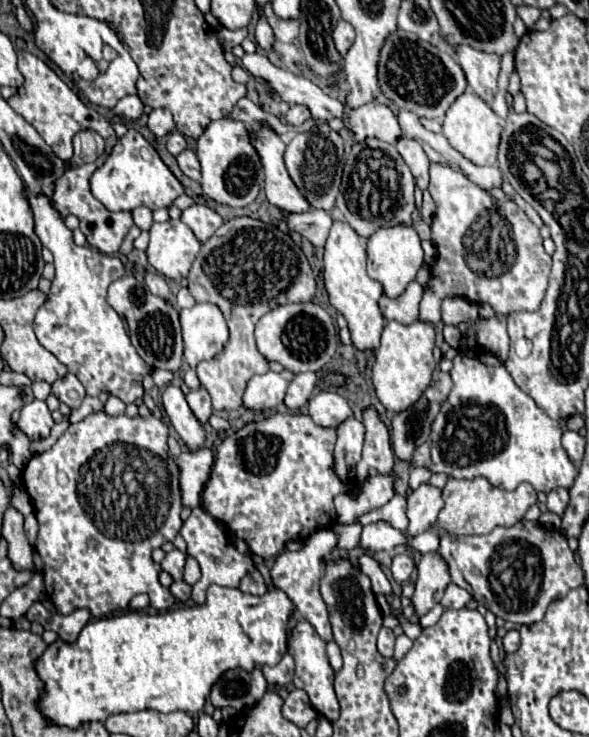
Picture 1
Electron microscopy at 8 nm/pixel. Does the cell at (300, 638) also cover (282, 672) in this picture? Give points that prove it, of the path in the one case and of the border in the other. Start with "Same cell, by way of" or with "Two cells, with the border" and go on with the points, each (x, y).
Two cells, with the border (287, 653), (290, 653), (293, 656), (295, 662), (295, 672), (293, 677), (292, 688)

